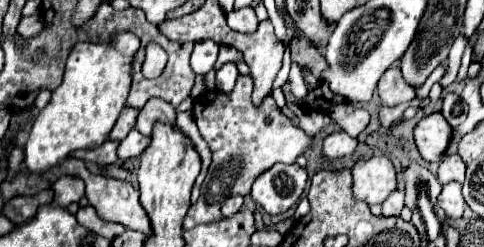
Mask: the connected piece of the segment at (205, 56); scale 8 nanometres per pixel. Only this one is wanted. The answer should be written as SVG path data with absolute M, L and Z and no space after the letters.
M214 41L194 43L194 51L190 57L192 71L194 73L208 73L216 63L216 55L218 55L218 45Z

